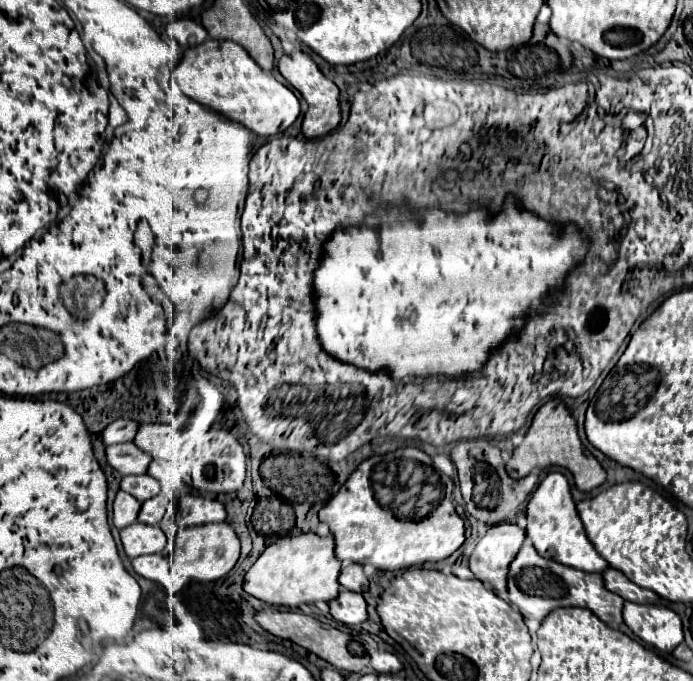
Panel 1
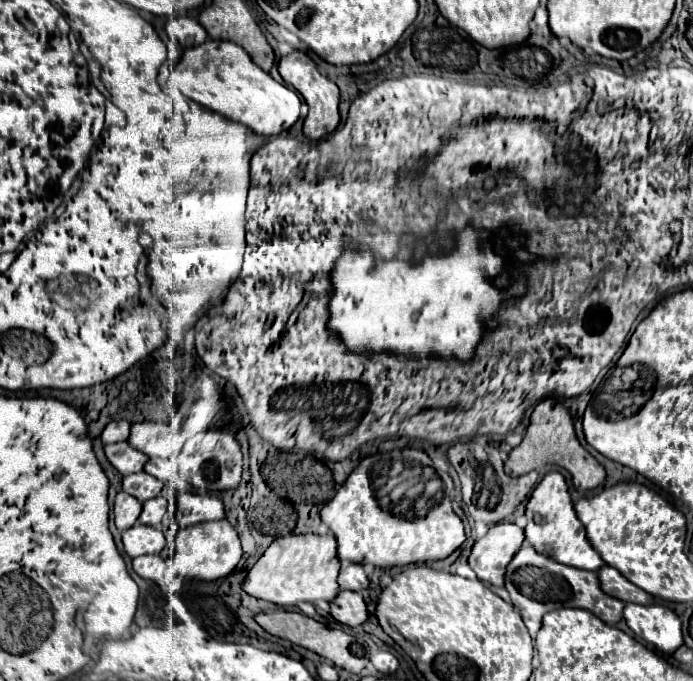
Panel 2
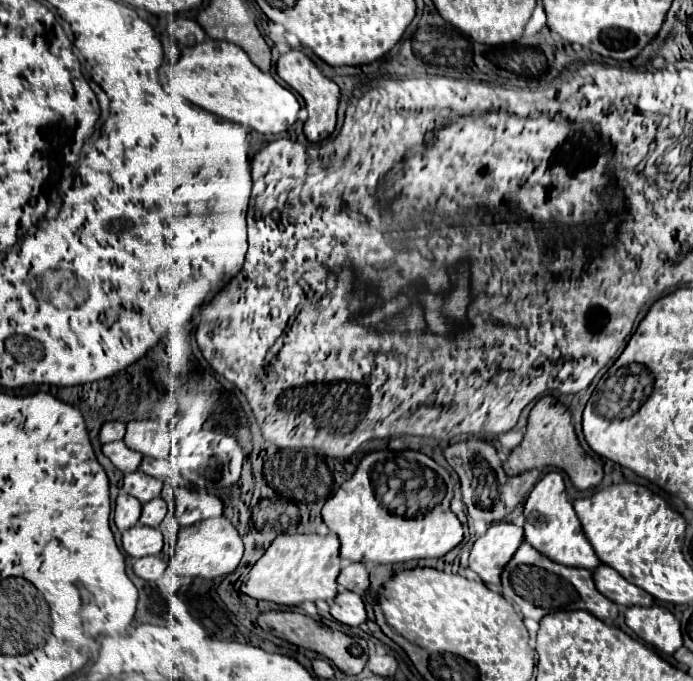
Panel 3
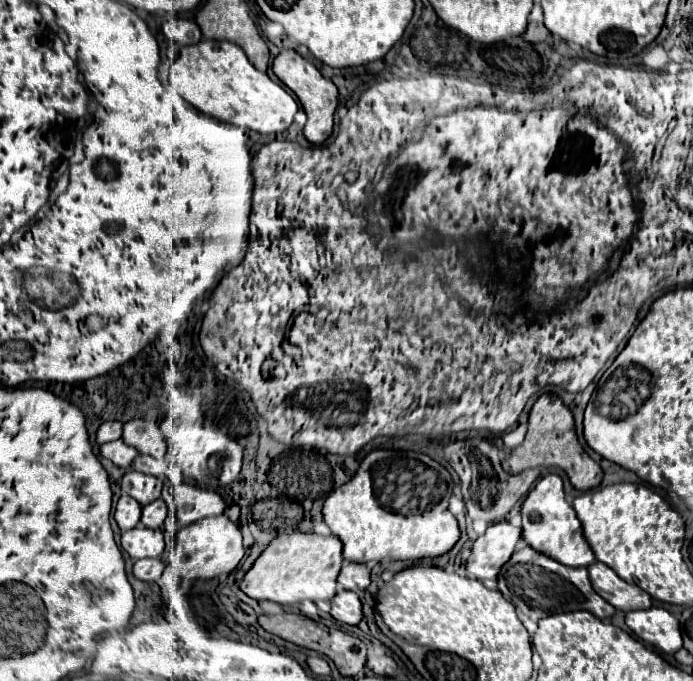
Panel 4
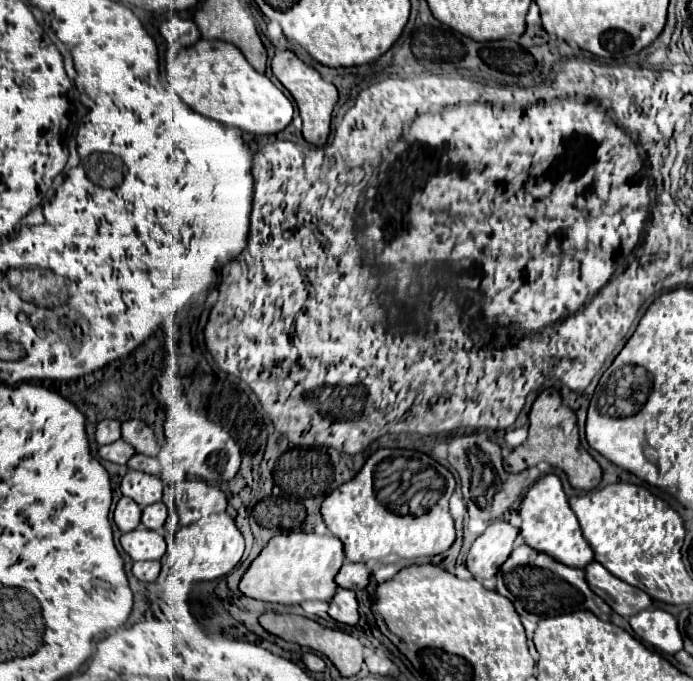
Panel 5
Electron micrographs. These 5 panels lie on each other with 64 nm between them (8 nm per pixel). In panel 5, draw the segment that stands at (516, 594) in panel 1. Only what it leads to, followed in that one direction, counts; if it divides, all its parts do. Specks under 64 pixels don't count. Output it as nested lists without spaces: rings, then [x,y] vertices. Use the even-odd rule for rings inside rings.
[[[526,544],[514,548],[510,558],[500,566],[496,574],[496,592],[506,596],[514,604],[516,612],[532,622],[576,610],[590,610],[596,616],[612,612],[612,608],[590,590],[584,570],[564,566],[562,562],[556,562],[552,556],[536,552]]]

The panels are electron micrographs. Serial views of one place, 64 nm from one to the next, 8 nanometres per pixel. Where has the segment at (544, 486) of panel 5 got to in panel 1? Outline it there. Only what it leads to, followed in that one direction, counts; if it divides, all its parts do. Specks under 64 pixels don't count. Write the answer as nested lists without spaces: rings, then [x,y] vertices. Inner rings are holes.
[[[550,472],[538,484],[538,488],[534,490],[534,494],[528,502],[526,518],[528,518],[526,534],[532,540],[534,548],[540,552],[540,556],[552,558],[560,564],[572,566],[582,572],[604,572],[604,568],[608,568],[608,562],[594,550],[594,546],[590,544],[586,532],[584,532],[576,504],[570,494],[568,480],[562,472]]]

